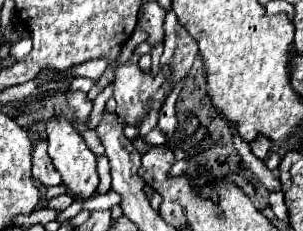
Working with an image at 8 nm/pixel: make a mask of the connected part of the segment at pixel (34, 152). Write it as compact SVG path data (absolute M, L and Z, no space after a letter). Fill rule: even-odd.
M45 138L31 140L31 162L33 162L33 178L39 180L43 186L61 184L59 170L55 170L55 164L47 156L47 140Z

